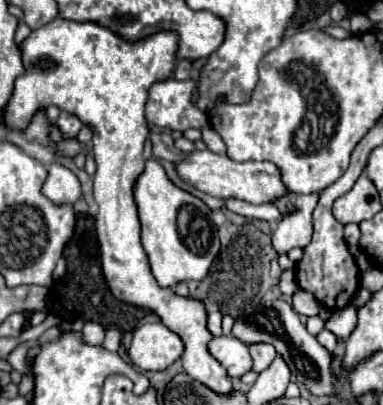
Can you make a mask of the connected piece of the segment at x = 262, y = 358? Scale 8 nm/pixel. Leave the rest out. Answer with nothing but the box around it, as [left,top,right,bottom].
[250,342,274,372]

